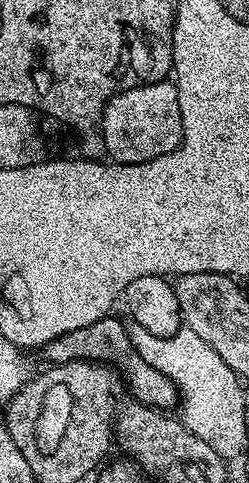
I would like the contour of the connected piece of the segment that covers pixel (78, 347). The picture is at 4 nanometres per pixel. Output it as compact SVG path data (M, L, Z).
M113 314L104 316L103 318L99 318L99 322L91 322L91 326L79 326L77 332L68 332L67 334L63 334L59 340L52 340L47 345L47 353L49 352L48 363L54 365L75 362L76 360L92 360L95 364L112 366L123 377L127 388L133 391L132 399L136 403L147 404L150 408L158 410L176 409L179 404L179 393L173 384L173 380L164 376L155 366L151 366L138 354L136 348L133 347L131 338L127 334L124 323L120 319L117 321L115 317L116 315Z

